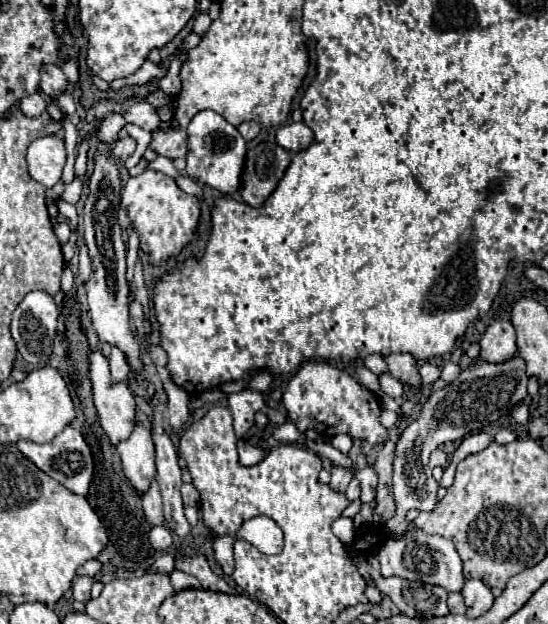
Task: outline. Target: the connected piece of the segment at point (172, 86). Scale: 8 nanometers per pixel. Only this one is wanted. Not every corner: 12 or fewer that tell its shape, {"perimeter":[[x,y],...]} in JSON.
{"perimeter":[[176,57],[160,81],[166,95],[180,89],[178,71],[182,61]]}

